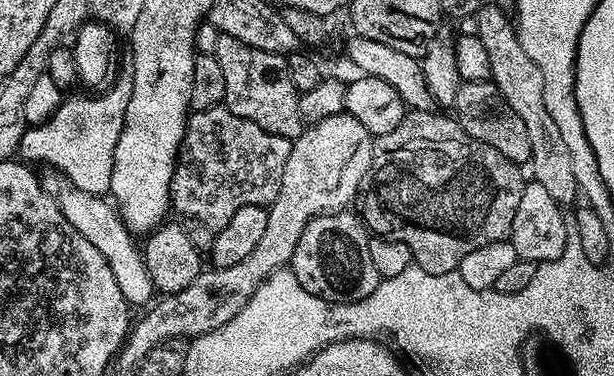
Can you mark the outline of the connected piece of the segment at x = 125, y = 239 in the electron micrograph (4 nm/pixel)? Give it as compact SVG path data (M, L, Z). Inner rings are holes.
M49 171L46 174L43 177L45 190L57 200L57 206L63 211L71 227L75 227L75 231L79 231L79 235L83 235L83 239L87 239L87 243L93 244L99 255L107 259L107 267L111 267L111 275L115 275L115 283L119 283L119 291L123 291L125 302L131 307L145 304L148 306L155 297L153 280L145 266L144 252L139 248L138 242L137 245L133 242L136 241L134 234L126 228L121 214L104 196L79 191L79 187L72 185L66 177L62 177L56 171Z

